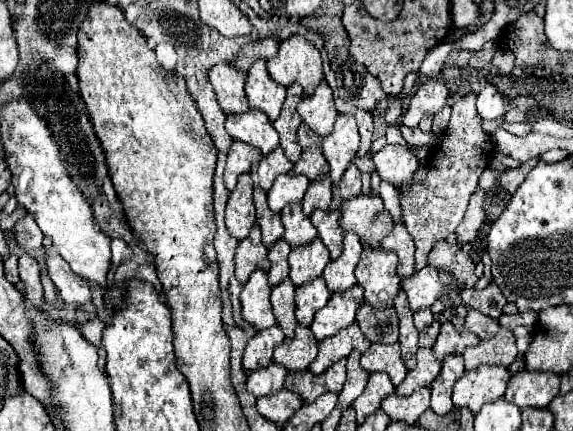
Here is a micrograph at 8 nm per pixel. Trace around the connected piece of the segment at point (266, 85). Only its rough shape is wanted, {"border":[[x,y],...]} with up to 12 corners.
{"border":[[258,59],[246,79],[250,107],[276,121],[286,87],[274,83]]}

